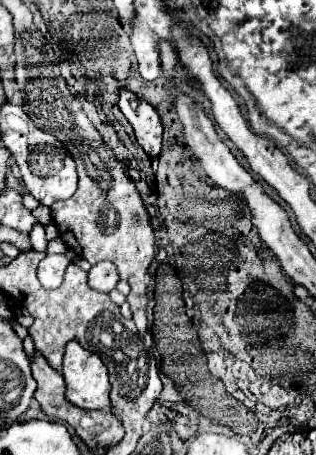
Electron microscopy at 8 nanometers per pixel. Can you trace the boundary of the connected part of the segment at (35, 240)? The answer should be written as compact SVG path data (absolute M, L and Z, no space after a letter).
M35 225L35 229L29 233L29 238L33 247L33 250L39 252L45 252L47 249L47 239L45 231L43 231L43 225Z

